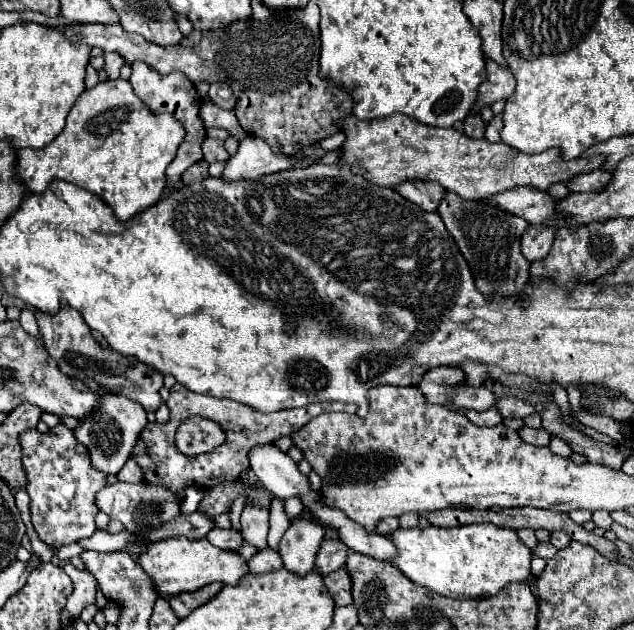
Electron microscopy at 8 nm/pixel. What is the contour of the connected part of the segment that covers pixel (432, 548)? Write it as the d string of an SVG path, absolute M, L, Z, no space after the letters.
M487 523L461 527L399 527L391 533L391 539L397 549L393 563L397 569L413 583L453 599L495 595L507 583L525 581L531 573L531 551L519 541L517 533Z

